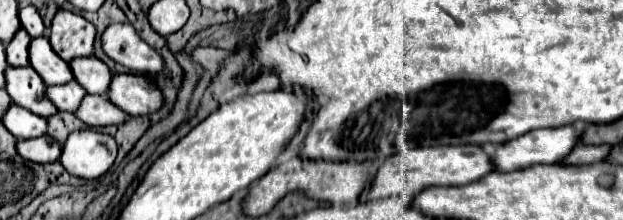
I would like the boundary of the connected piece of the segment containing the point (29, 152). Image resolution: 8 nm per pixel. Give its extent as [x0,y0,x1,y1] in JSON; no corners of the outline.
[16,135,62,163]

